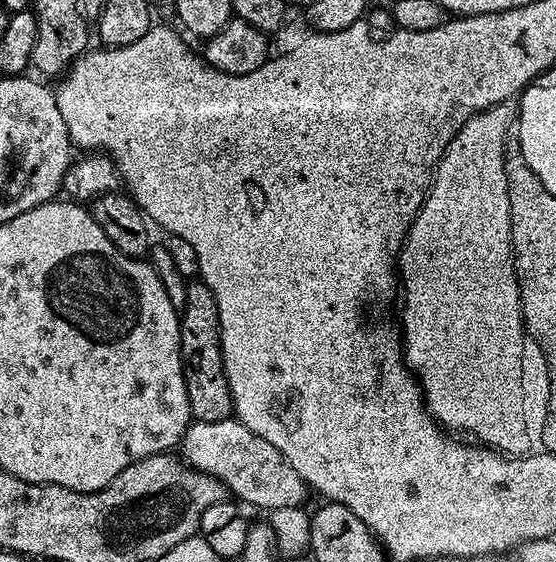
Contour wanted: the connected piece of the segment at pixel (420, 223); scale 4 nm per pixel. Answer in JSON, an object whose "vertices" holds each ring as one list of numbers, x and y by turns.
{"vertices":[[511,103,507,104,495,104,494,106,490,106,486,110,482,110,481,112,475,112,473,116,471,116,468,121,460,127,458,130,458,134,452,141,448,144,448,149,444,151,444,156,440,161,436,164,436,171,432,173,432,185,428,188,428,196,424,200,424,205,420,207,420,212,414,218,414,222,410,226,410,230,408,231,408,237,406,237,406,241,408,242,408,248,405,246,401,246,400,254,398,257,398,288,408,288,408,312,398,312,398,322,400,322,401,326,404,327,404,332,402,331,402,359,405,364,408,365,409,368,412,369,412,375,416,377,420,389,424,392,424,406,428,409,428,412,431,414,432,419,436,421,437,424,440,425,441,428,447,430,449,433,452,432,465,432,465,437,471,438,477,445,483,446,485,448,493,449,509,458,515,458,520,456,520,450,524,450,526,446,528,446,528,440,524,438,524,426,522,426,522,418,520,418,520,402,518,402,518,386,516,386,516,382,518,382,518,354,520,354,520,348,536,348,539,346,539,342,537,340,533,340,526,335,526,329,522,327,520,324,512,324,512,300,506,300,508,298,508,294,512,294,512,292,504,292,504,286,508,288,508,284,504,284,504,280,508,280,508,270,509,262,508,262,508,215,510,214,510,198,507,197,507,178,506,178,506,170,504,169,504,147,507,141,510,139,510,133,508,133,508,127,510,129,514,124,514,108]]}

